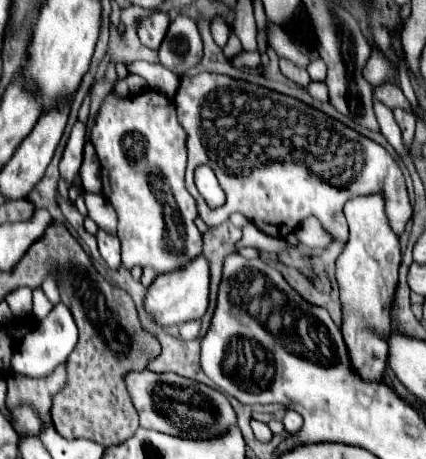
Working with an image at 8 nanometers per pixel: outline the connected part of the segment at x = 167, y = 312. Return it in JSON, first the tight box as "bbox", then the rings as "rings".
{"bbox":[144,255,210,325],"rings":[[[198,255],[188,265],[158,275],[156,281],[148,287],[144,303],[146,303],[146,311],[150,311],[150,315],[160,325],[180,325],[192,319],[202,319],[210,303],[208,297],[210,297],[210,267],[208,267],[208,259],[204,255]]]}

